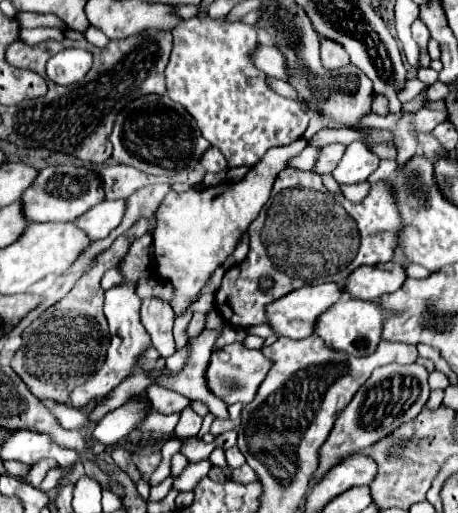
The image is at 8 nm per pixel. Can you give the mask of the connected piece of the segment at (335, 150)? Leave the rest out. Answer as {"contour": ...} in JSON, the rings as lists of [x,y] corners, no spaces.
{"contour":[[[331,143],[331,145],[323,147],[317,167],[315,167],[315,173],[331,173],[339,165],[343,151],[345,151],[345,145],[341,145],[341,143]]]}

